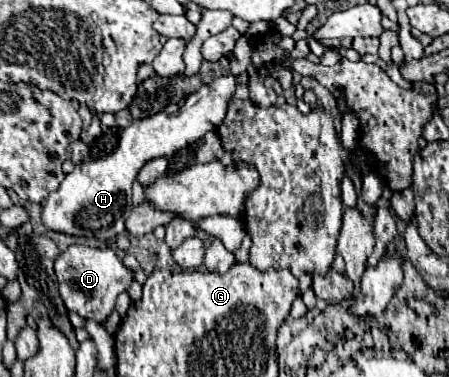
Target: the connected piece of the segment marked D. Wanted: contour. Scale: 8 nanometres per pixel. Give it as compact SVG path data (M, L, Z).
M70 245L56 259L54 269L66 309L98 323L114 311L116 297L128 291L130 283L134 281L134 271L130 271L112 249L92 249L86 245Z

